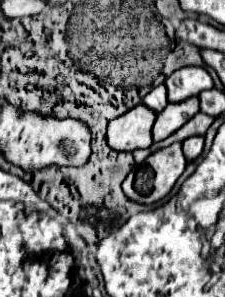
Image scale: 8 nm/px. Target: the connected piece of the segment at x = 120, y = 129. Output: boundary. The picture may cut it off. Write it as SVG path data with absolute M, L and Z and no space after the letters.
M137 105L125 115L113 119L107 129L109 147L115 151L135 151L151 147L151 127L155 121L155 113L145 107Z

